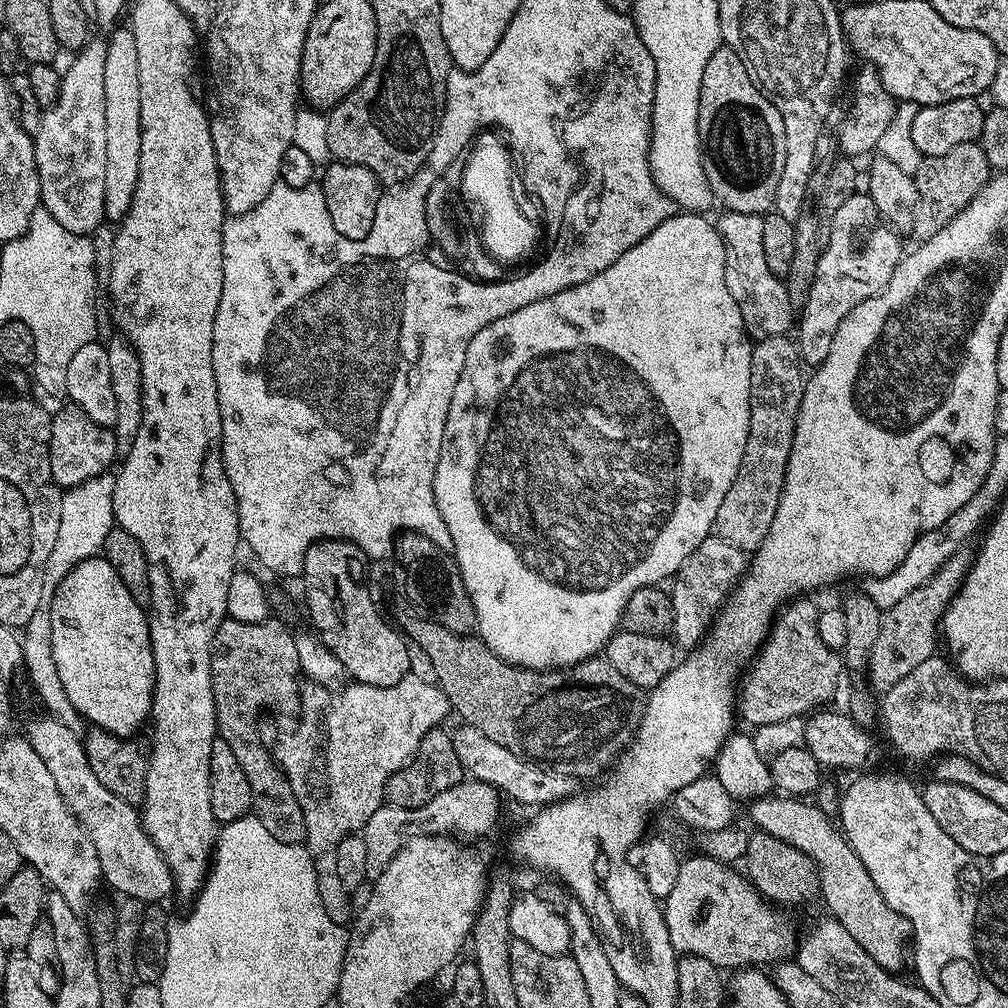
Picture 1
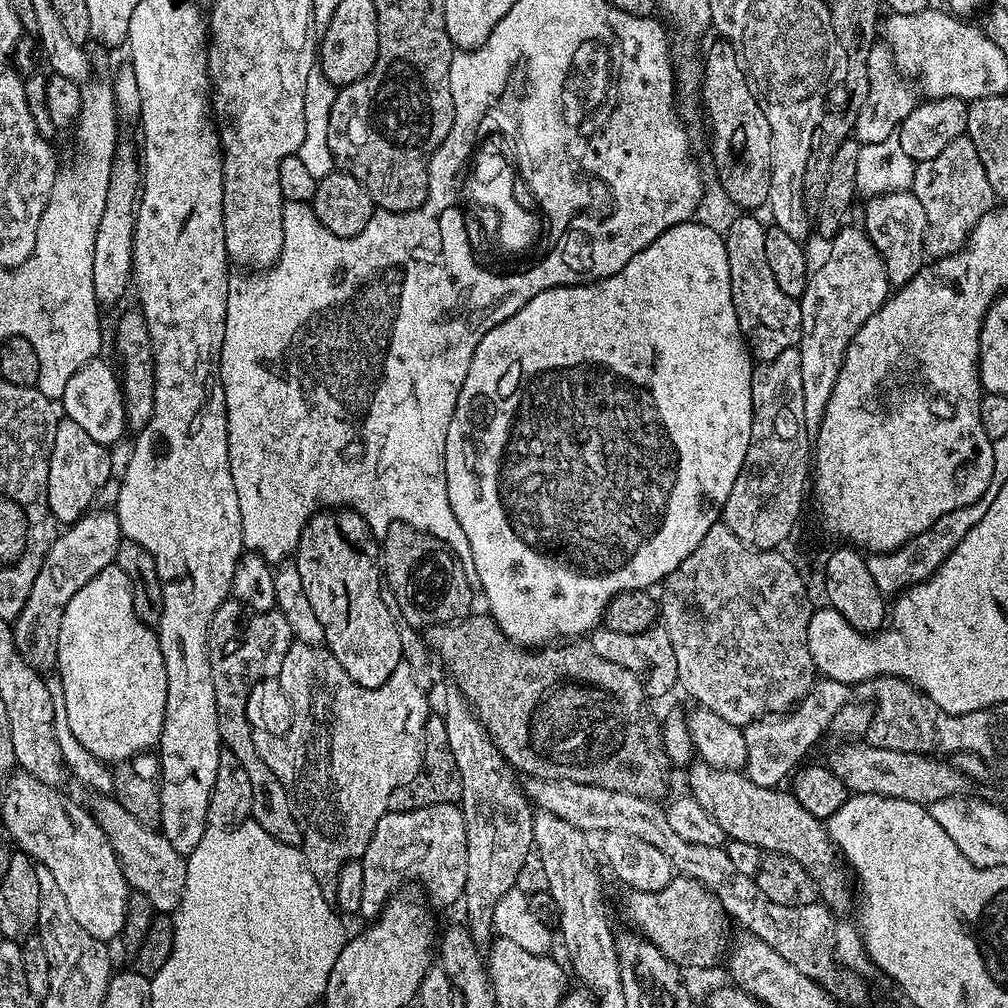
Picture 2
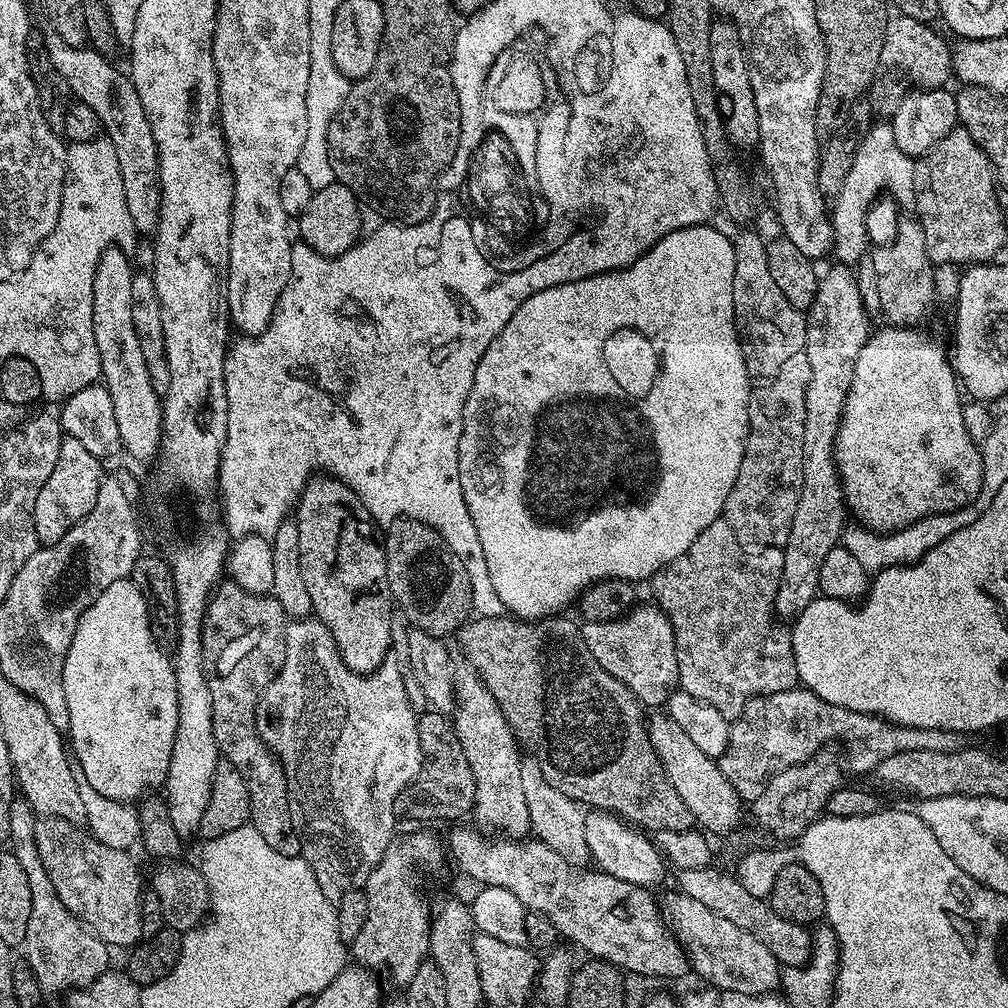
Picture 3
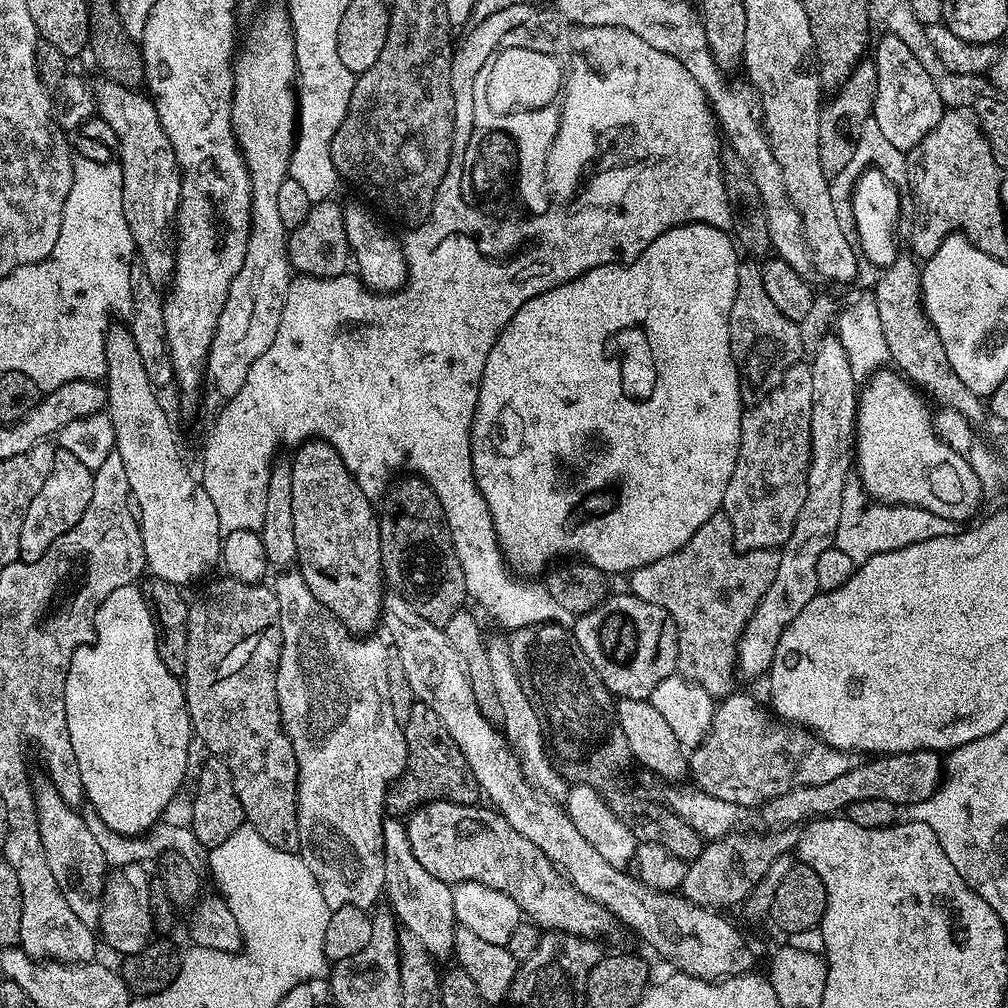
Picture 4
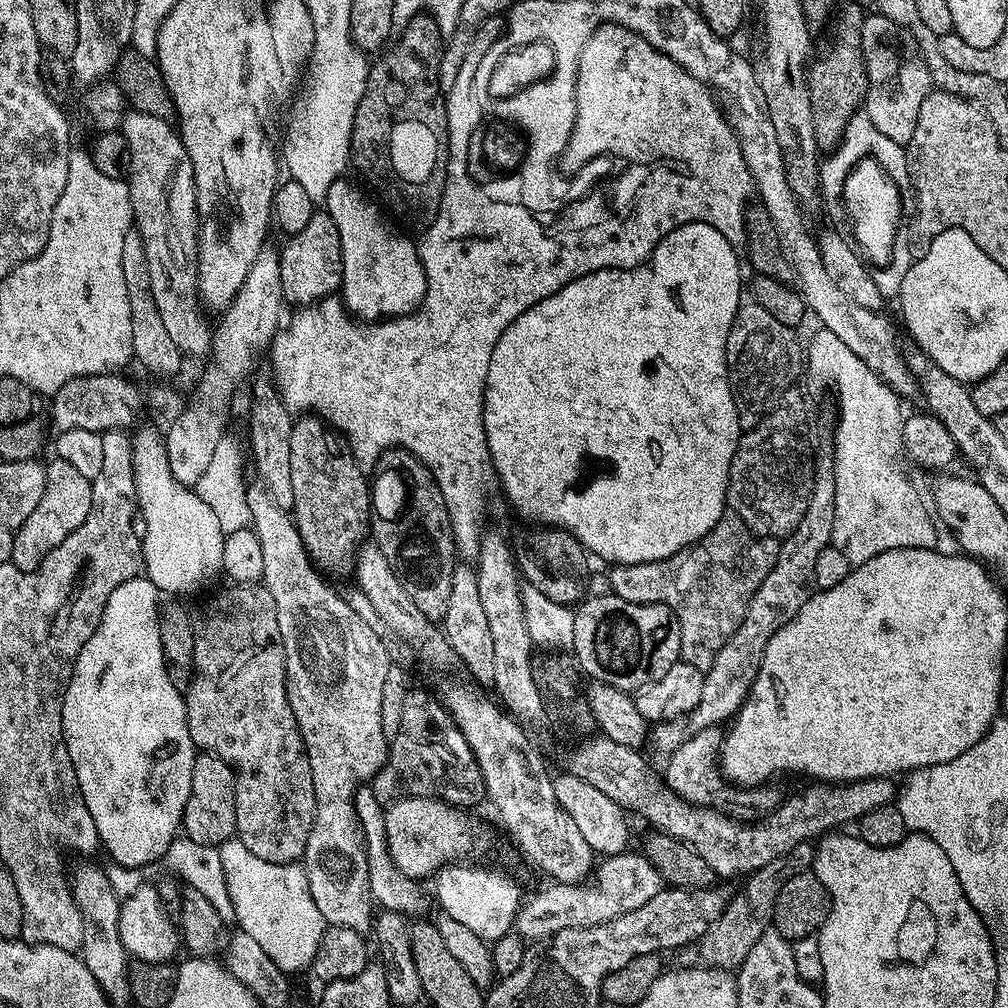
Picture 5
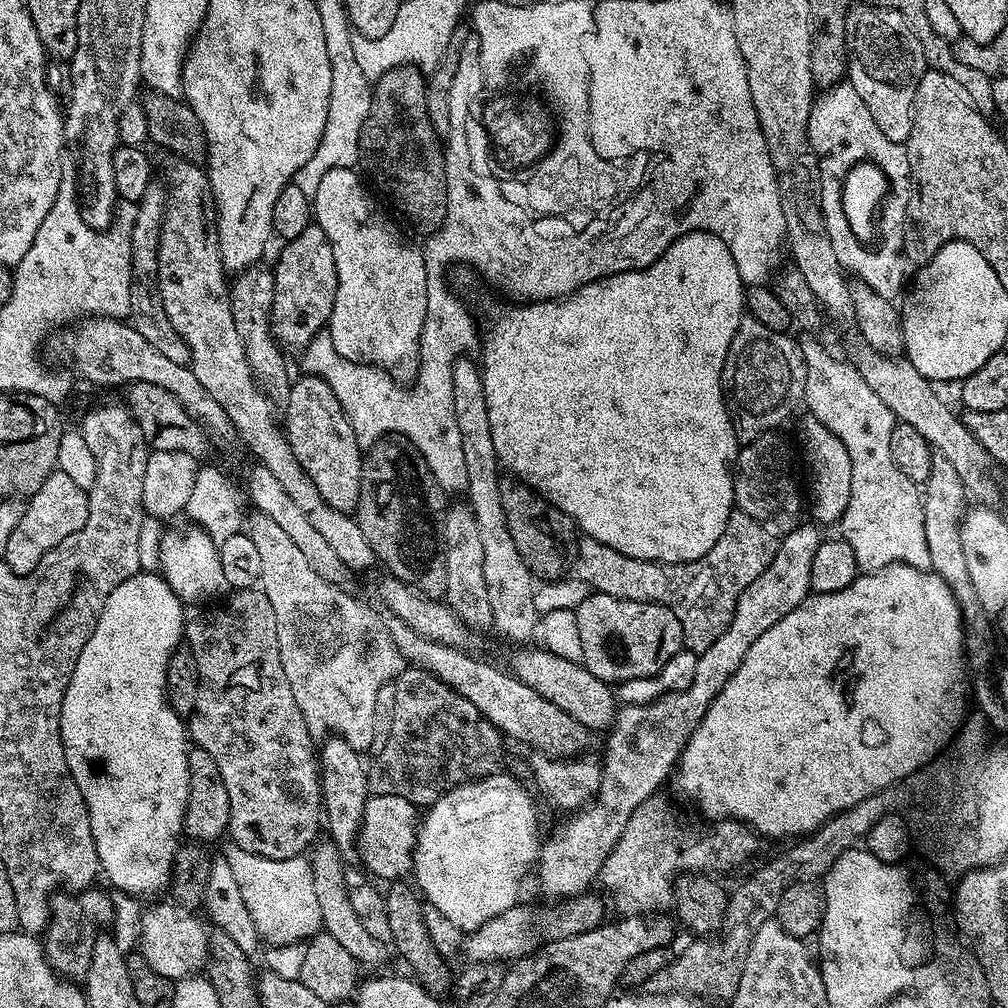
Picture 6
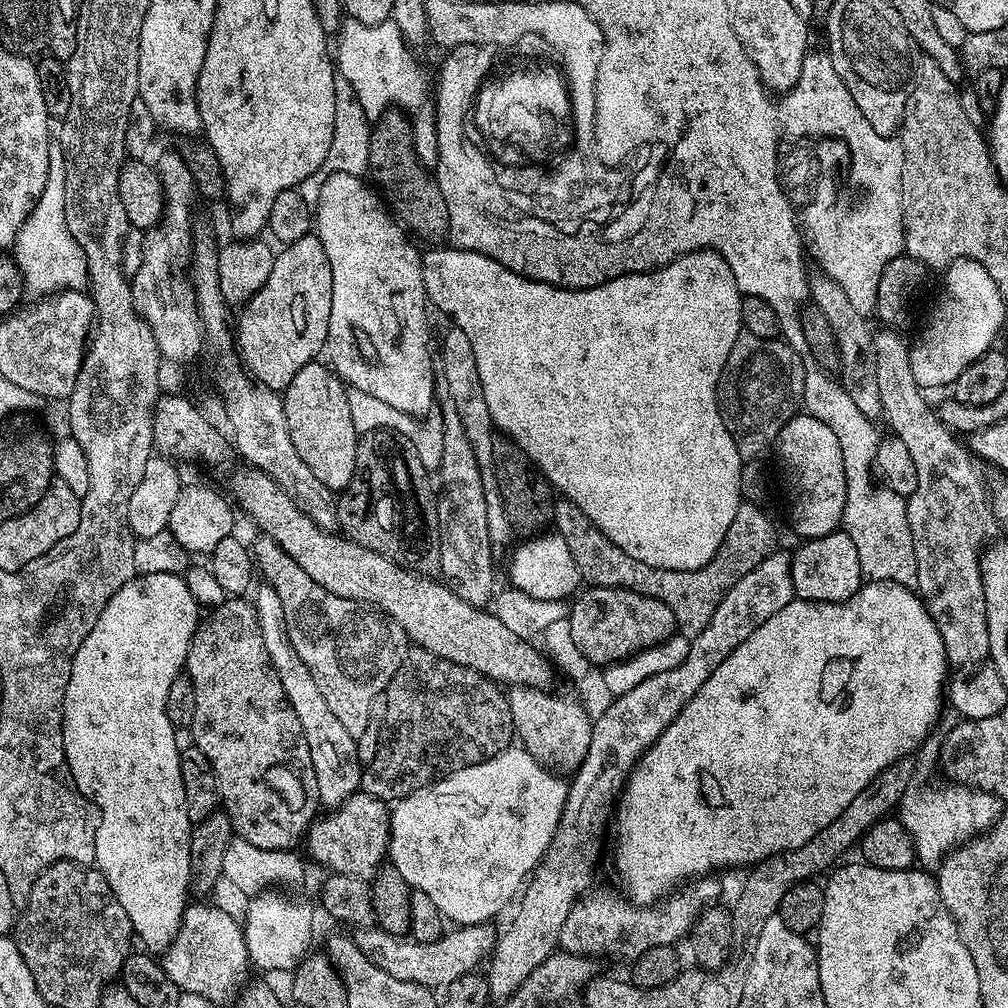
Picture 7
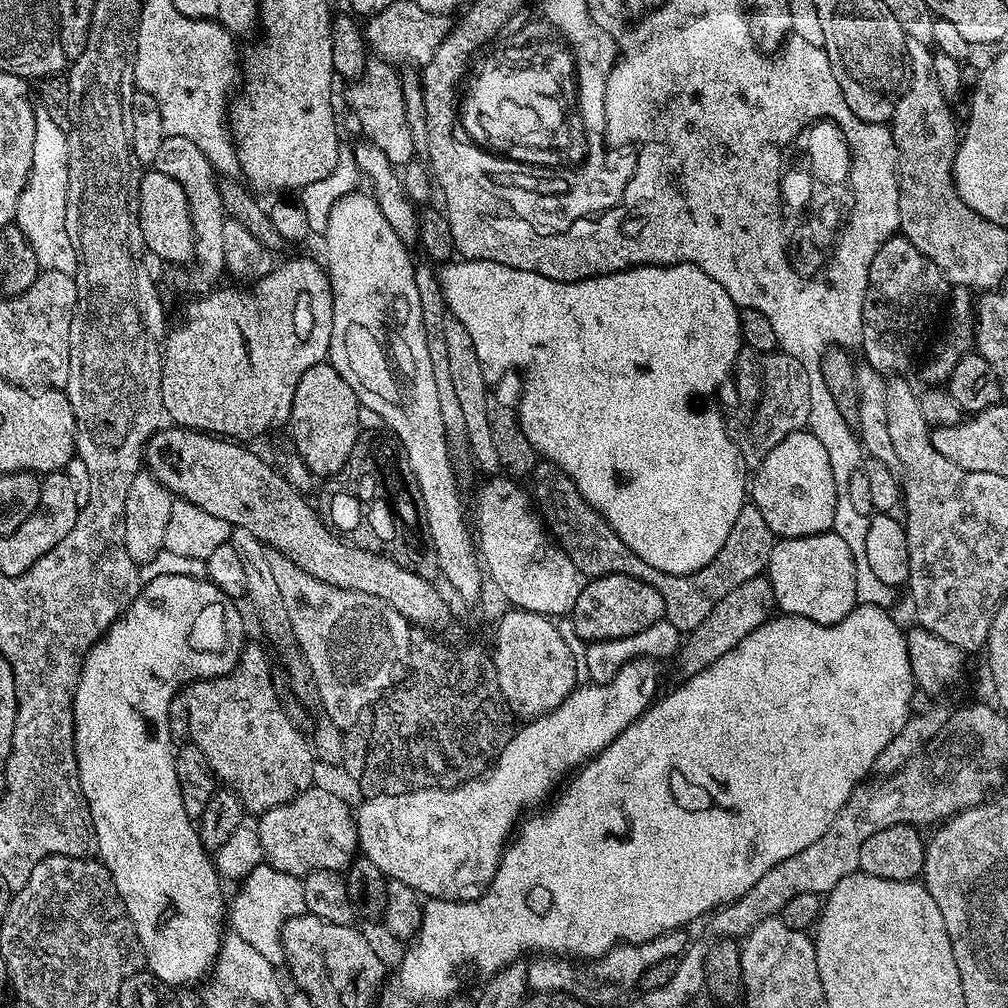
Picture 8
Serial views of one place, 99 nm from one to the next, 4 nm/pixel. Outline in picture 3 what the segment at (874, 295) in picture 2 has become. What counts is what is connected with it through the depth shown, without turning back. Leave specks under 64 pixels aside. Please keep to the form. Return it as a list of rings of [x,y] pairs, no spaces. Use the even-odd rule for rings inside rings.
[[[836,266],[828,277],[825,275],[814,302],[806,309],[808,325],[803,351],[806,358],[810,358],[810,386],[806,386],[806,434],[802,434],[802,494],[798,498],[798,510],[794,510],[794,526],[790,530],[790,538],[783,547],[784,565],[774,609],[777,617],[795,618],[816,599],[820,592],[818,574],[822,574],[822,561],[826,554],[830,554],[830,550],[841,543],[846,527],[844,483],[836,469],[836,439],[846,394],[850,394],[850,382],[854,382],[854,362],[858,362],[858,354],[870,335],[868,316],[864,313],[864,296],[860,293],[855,278],[848,272],[851,271],[847,267]]]

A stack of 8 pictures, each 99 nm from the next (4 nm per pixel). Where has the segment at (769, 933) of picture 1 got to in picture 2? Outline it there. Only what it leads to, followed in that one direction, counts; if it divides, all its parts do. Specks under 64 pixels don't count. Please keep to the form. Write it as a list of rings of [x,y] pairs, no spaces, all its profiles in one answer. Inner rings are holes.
[[[676,874],[662,890],[629,891],[627,895],[624,908],[632,919],[631,927],[644,939],[658,946],[658,950],[662,950],[662,954],[666,954],[666,958],[674,962],[677,968],[712,968],[719,960],[721,963],[730,944],[730,917],[714,893],[706,890],[706,886],[694,878]]]

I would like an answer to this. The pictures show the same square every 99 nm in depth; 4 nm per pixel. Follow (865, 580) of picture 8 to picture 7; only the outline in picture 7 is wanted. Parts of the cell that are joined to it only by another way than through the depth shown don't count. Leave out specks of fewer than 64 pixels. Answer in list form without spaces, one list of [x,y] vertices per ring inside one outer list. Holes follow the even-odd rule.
[[[805,355],[803,361],[803,407],[808,414],[834,430],[841,442],[845,459],[846,504],[842,531],[850,538],[850,542],[854,542],[854,547],[858,550],[858,562],[862,562],[862,570],[868,580],[891,580],[905,586],[911,585],[916,578],[916,563],[905,497],[890,491],[887,486],[872,488],[873,473],[870,469],[876,463],[881,433],[876,433],[877,425],[866,418],[862,410],[858,410],[854,398],[850,398],[839,379],[823,372],[812,356]]]

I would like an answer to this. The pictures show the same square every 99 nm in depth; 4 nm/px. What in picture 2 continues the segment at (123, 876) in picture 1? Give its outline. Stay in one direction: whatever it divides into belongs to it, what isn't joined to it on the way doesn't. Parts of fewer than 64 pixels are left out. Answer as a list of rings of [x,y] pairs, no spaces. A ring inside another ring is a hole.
[[[102,794],[97,795],[95,799],[97,800],[90,804],[90,811],[96,817],[98,826],[106,834],[110,846],[114,848],[114,854],[118,858],[120,869],[126,878],[129,889],[131,891],[141,891],[153,904],[157,913],[171,914],[175,912],[176,907],[182,902],[182,890],[186,890],[186,866],[188,861],[185,853],[174,850],[171,842],[164,837],[163,831],[142,826],[142,822],[138,822],[138,818],[134,818],[134,814],[129,814],[116,799]]]

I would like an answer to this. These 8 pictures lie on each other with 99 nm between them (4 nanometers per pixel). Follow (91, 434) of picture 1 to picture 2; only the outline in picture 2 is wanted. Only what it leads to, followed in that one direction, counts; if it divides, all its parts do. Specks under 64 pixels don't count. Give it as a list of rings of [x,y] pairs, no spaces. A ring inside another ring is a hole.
[[[64,418],[61,419],[58,430],[54,430],[54,446],[50,450],[50,474],[48,475],[48,505],[52,511],[57,525],[71,526],[85,515],[87,504],[97,501],[100,494],[100,488],[107,480],[113,479],[112,456],[105,445],[94,442],[78,422]]]

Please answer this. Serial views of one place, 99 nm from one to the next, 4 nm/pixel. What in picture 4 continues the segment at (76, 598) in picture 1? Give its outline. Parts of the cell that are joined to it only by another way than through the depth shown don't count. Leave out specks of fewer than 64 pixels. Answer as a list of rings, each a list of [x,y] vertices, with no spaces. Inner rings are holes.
[[[127,584],[114,590],[114,594],[110,594],[110,598],[102,602],[102,606],[96,612],[96,631],[92,643],[81,644],[74,650],[74,658],[66,674],[64,697],[66,698],[66,730],[70,734],[70,746],[74,750],[74,762],[78,762],[78,774],[82,774],[84,800],[97,812],[110,830],[130,837],[145,835],[145,832],[164,816],[163,812],[171,806],[176,791],[184,784],[184,775],[188,772],[188,743],[193,743],[194,733],[183,683],[162,664],[162,659],[158,656],[156,624],[152,610],[149,608],[147,595],[136,584]]]

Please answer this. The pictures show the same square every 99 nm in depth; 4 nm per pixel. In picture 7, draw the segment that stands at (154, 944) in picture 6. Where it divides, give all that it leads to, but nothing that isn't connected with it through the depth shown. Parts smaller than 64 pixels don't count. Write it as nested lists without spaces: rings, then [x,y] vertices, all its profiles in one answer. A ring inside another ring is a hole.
[[[213,902],[189,903],[184,910],[184,917],[174,942],[163,953],[162,963],[170,982],[174,982],[174,986],[178,986],[181,993],[198,994],[218,1006],[228,1003],[231,1005],[241,995],[244,985],[250,980],[250,976],[248,976],[250,961],[241,921],[230,917]]]

